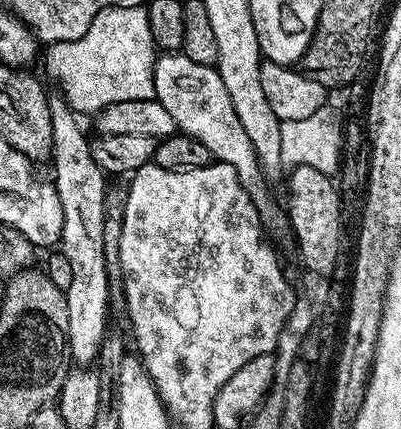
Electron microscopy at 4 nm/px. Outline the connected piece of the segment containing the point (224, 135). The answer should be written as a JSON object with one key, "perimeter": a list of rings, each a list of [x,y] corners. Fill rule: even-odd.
{"perimeter":[[[169,51],[156,58],[153,81],[154,98],[167,107],[178,130],[191,135],[191,139],[199,139],[199,143],[211,151],[214,162],[222,161],[235,167],[235,175],[239,175],[239,183],[249,192],[257,212],[268,215],[273,201],[265,186],[266,174],[257,161],[251,139],[247,139],[247,131],[243,131],[243,123],[239,123],[239,115],[235,115],[235,103],[231,103],[231,95],[227,95],[227,87],[223,87],[223,79],[216,68],[195,63],[195,59],[187,59],[180,51]]]}

